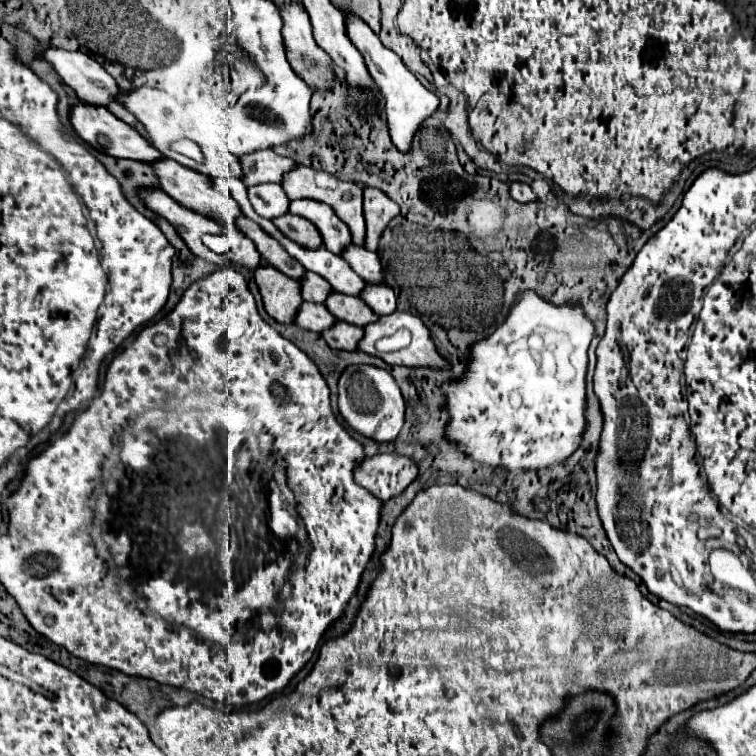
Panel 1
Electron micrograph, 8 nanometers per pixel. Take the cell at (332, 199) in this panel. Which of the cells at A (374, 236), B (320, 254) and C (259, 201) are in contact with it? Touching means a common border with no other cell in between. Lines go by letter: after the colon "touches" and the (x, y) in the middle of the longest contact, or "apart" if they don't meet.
A: touches (363, 216)
B: apart
C: touches (285, 192)

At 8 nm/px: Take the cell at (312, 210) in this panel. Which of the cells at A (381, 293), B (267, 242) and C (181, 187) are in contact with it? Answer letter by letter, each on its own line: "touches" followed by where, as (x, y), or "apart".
A: apart
B: apart
C: apart

